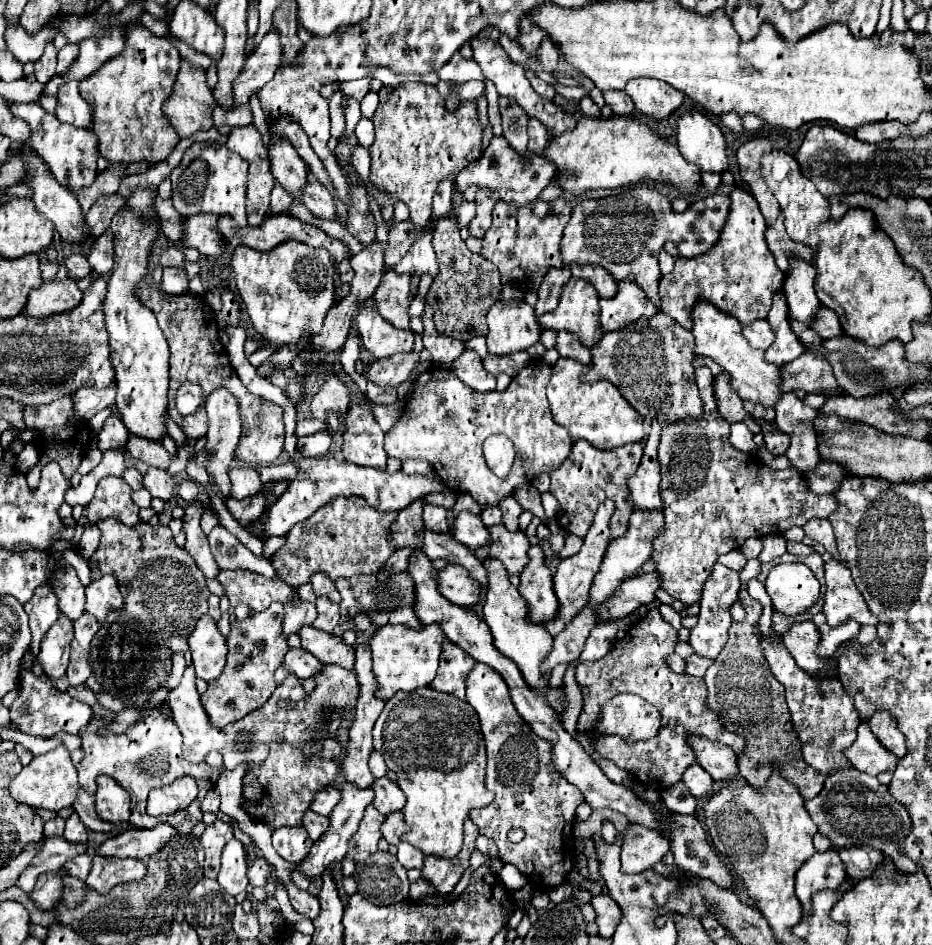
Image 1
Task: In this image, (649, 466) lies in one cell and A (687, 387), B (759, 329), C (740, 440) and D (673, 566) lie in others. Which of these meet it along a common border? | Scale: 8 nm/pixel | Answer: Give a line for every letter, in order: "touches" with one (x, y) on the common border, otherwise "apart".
A: touches (658, 422)
B: apart
C: apart
D: touches (660, 470)

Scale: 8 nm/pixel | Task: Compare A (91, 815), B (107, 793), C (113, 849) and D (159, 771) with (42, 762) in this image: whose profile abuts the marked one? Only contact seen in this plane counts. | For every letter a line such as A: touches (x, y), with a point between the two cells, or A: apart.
A: touches (76, 797)
B: apart
C: apart
D: touches (77, 777)

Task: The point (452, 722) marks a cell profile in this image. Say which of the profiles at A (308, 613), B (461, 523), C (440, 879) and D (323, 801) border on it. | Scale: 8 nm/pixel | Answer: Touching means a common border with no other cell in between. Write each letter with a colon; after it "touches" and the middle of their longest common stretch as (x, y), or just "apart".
A: apart
B: apart
C: touches (460, 848)
D: apart

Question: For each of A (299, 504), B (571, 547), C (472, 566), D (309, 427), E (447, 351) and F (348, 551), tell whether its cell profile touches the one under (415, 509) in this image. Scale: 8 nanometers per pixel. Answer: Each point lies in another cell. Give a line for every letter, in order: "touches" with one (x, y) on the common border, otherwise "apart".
A: touches (408, 504)
B: apart
C: touches (422, 538)
D: apart
E: apart
F: touches (389, 533)

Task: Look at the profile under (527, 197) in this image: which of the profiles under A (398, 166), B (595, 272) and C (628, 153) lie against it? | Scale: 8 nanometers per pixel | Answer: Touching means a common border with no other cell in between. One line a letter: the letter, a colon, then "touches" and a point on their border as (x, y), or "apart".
A: touches (471, 163)
B: apart
C: touches (551, 163)

